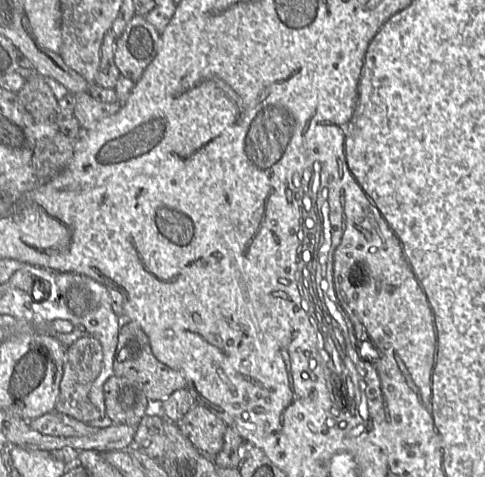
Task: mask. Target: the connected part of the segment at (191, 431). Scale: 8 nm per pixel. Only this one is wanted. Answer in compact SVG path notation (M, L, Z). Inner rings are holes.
M196 404L176 425L202 454L214 458L222 449L227 425L207 407Z

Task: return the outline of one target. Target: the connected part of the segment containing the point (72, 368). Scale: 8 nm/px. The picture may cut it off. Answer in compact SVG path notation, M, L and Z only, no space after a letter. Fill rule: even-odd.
M83 336L65 350L63 376L60 382L60 393L55 411L74 418L84 424L99 419L99 410L90 402L89 391L101 371L103 349L101 343L92 336Z

